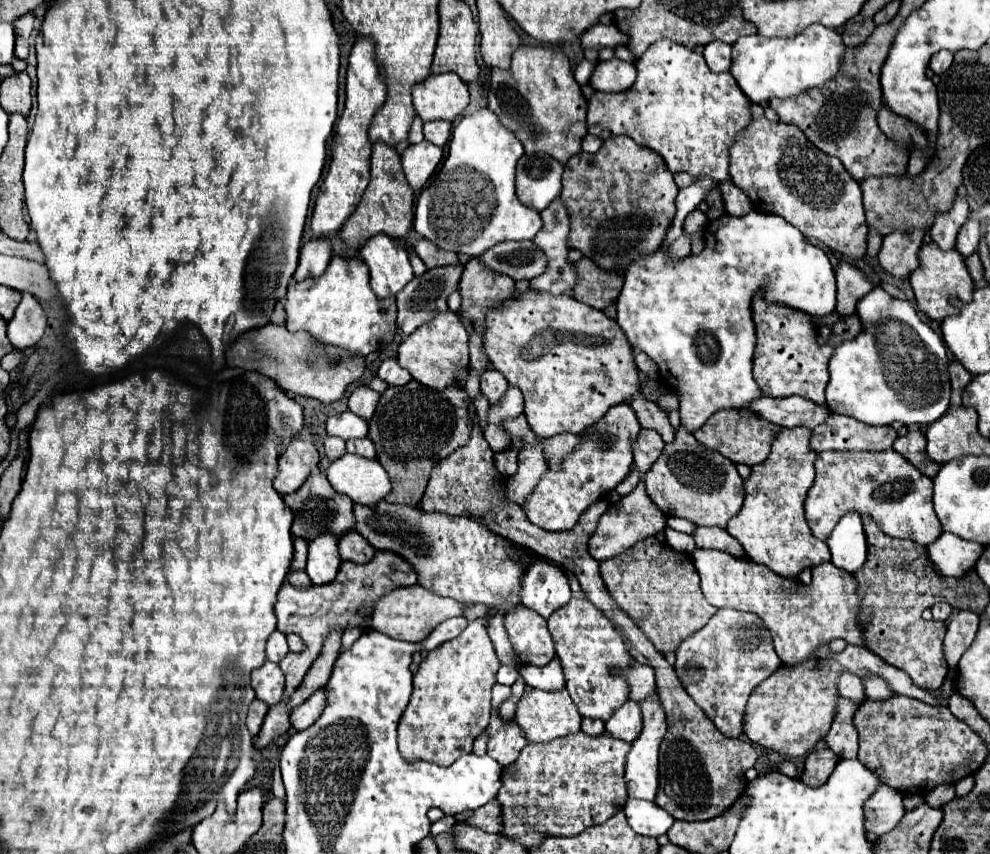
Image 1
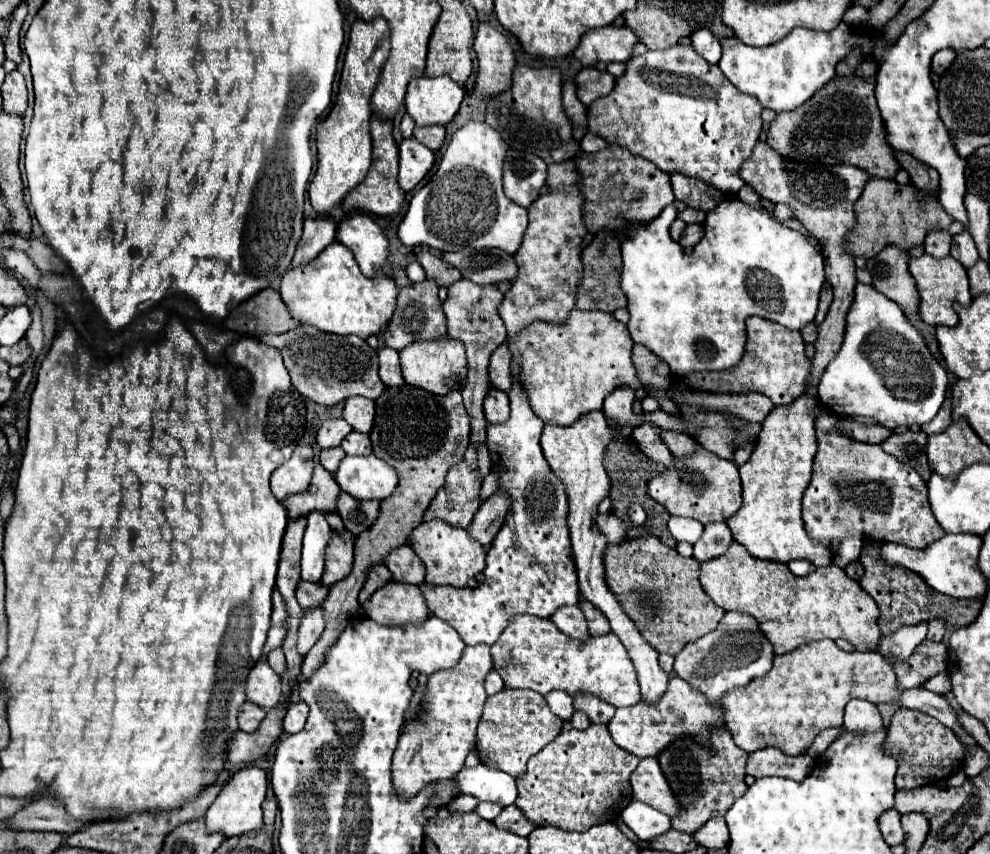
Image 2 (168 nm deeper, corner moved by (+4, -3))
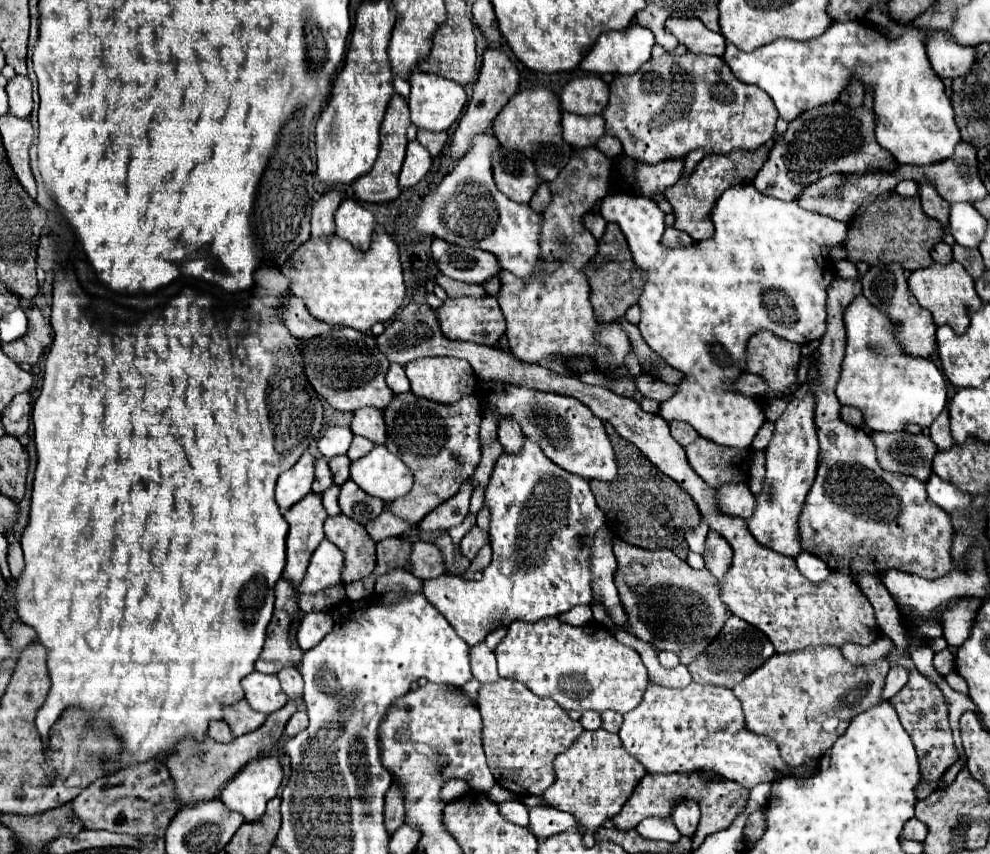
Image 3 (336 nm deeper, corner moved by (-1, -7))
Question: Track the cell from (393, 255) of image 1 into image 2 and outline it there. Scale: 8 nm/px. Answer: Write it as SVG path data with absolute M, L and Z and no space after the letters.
M357 213L345 217L337 229L337 241L353 251L365 277L387 275L399 287L409 285L405 269L395 265L391 259L387 237L369 215Z

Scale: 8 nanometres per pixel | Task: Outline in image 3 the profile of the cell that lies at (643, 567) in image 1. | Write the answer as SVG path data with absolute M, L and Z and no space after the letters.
M614 537L612 549L618 559L614 583L626 609L626 629L656 649L674 651L684 665L702 655L732 615L720 599L718 579L708 569L692 569L670 549L646 551L628 545L620 537Z

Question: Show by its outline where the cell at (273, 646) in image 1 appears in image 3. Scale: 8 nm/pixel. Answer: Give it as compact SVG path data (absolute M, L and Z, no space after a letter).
M284 667L278 673L278 679L280 679L282 689L284 689L284 693L288 695L290 701L298 701L298 699L304 697L304 681L302 681L302 675L298 673L298 669Z

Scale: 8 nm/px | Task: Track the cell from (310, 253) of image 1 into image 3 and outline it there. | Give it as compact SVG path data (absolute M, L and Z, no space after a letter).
M340 189L326 191L312 209L312 237L334 235L334 211L342 201Z

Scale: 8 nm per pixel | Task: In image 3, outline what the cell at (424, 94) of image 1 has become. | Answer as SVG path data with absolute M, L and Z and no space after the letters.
M416 71L410 75L410 113L412 113L412 123L418 129L428 129L428 131L446 131L450 129L450 125L460 117L464 105L466 105L466 91L462 85L444 79L440 75L432 75L432 73L422 73Z

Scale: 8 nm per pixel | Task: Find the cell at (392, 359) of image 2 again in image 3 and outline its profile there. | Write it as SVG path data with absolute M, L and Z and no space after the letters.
M390 363L388 373L386 373L386 383L388 383L388 387L390 387L396 395L410 391L410 381L408 381L408 377L406 377L402 365Z

